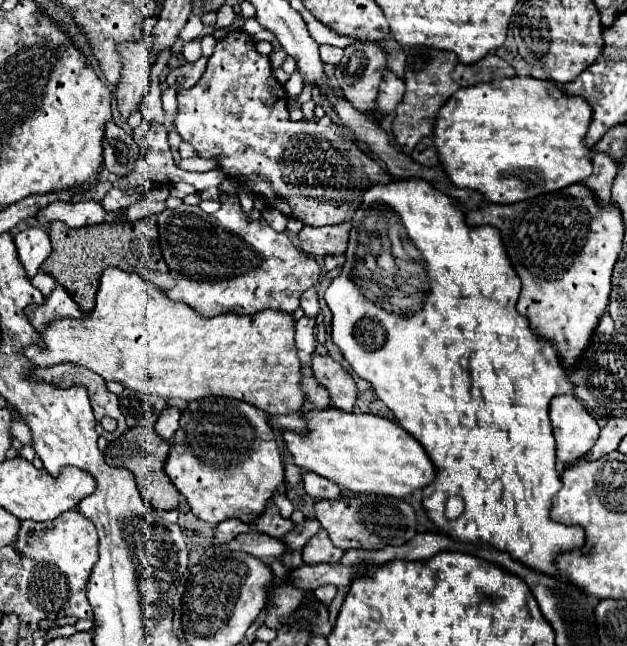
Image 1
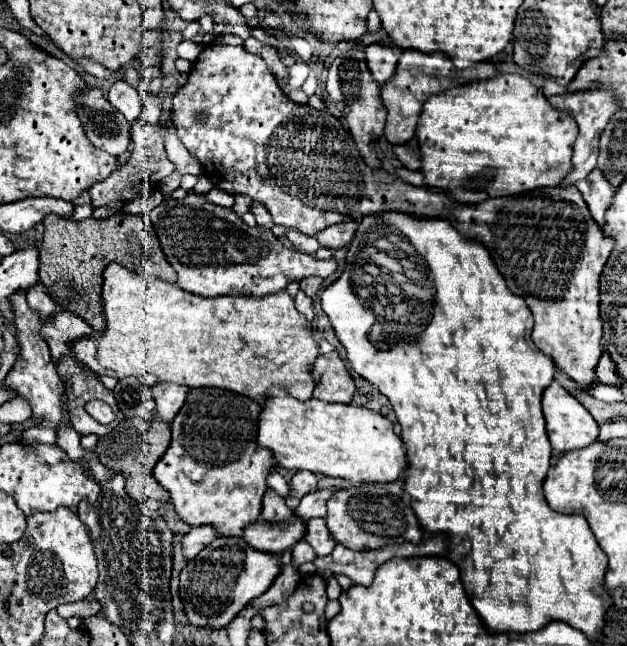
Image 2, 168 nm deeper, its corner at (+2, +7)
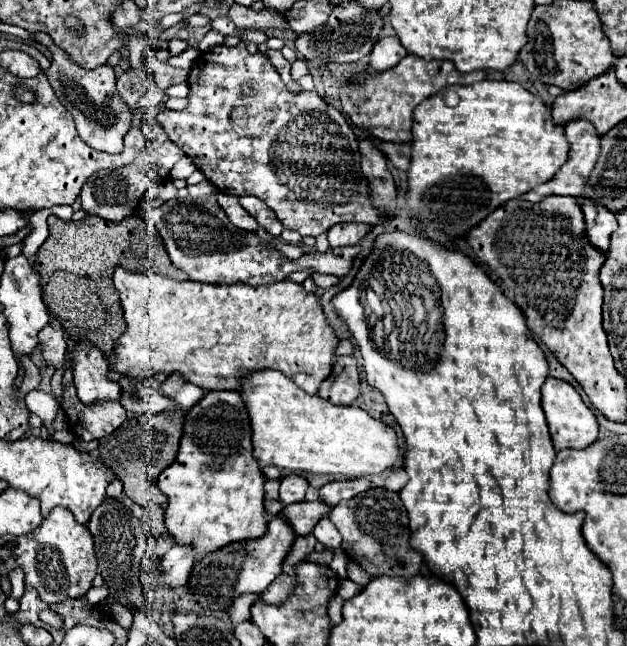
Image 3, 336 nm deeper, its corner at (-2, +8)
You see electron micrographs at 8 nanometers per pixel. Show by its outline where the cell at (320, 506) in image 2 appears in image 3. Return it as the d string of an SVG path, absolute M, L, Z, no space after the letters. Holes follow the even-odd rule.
M352 478L352 480L338 480L330 482L320 488L320 500L324 500L330 506L336 506L340 500L354 498L362 492L366 492L372 486L368 478Z

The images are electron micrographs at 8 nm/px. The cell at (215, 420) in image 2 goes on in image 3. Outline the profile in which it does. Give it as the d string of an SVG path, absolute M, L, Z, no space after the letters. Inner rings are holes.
M210 390L186 414L178 456L174 464L160 474L158 488L168 498L168 506L164 512L164 526L168 528L168 534L176 540L176 544L192 546L196 550L196 562L202 560L202 556L216 552L216 548L224 548L226 544L240 540L254 540L266 534L268 516L264 510L264 476L256 458L252 456L250 418L238 392Z

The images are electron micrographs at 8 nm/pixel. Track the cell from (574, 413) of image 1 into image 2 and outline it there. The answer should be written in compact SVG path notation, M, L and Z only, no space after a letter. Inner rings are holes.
M554 381L544 391L544 395L542 395L542 411L544 411L544 419L546 419L548 439L550 439L550 443L552 443L552 447L556 451L560 451L560 453L574 451L574 449L588 447L590 443L596 441L596 437L598 437L598 423L560 383Z

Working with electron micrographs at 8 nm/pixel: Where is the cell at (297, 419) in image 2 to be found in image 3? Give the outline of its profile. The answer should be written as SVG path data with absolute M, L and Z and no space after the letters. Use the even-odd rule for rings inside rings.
M250 372L238 390L250 416L254 458L288 470L362 478L390 470L398 458L396 432L356 406L334 406L302 392L282 372Z

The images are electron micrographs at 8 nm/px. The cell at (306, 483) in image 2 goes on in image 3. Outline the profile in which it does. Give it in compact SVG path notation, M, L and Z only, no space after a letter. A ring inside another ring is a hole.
M286 476L280 480L280 502L284 506L302 502L308 490L308 482L302 476Z

